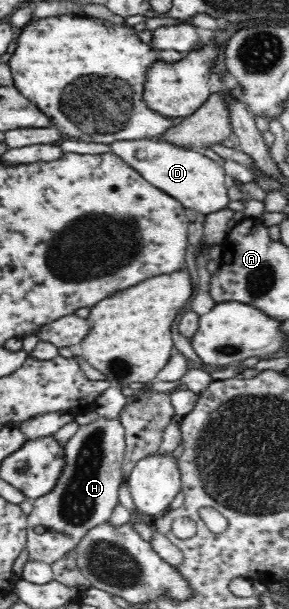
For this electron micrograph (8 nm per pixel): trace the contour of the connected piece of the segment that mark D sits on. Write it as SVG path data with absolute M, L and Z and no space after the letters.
M117 140L107 150L122 158L149 184L177 199L185 208L208 215L229 206L229 185L222 162L211 160L200 149L185 148L163 140Z

